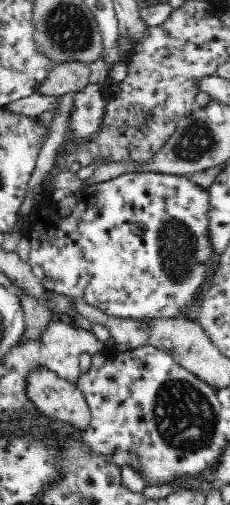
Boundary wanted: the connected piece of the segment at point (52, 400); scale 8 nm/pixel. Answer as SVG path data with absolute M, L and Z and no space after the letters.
M43 367L29 373L26 391L41 414L81 431L89 426L90 408L72 380L61 378Z

